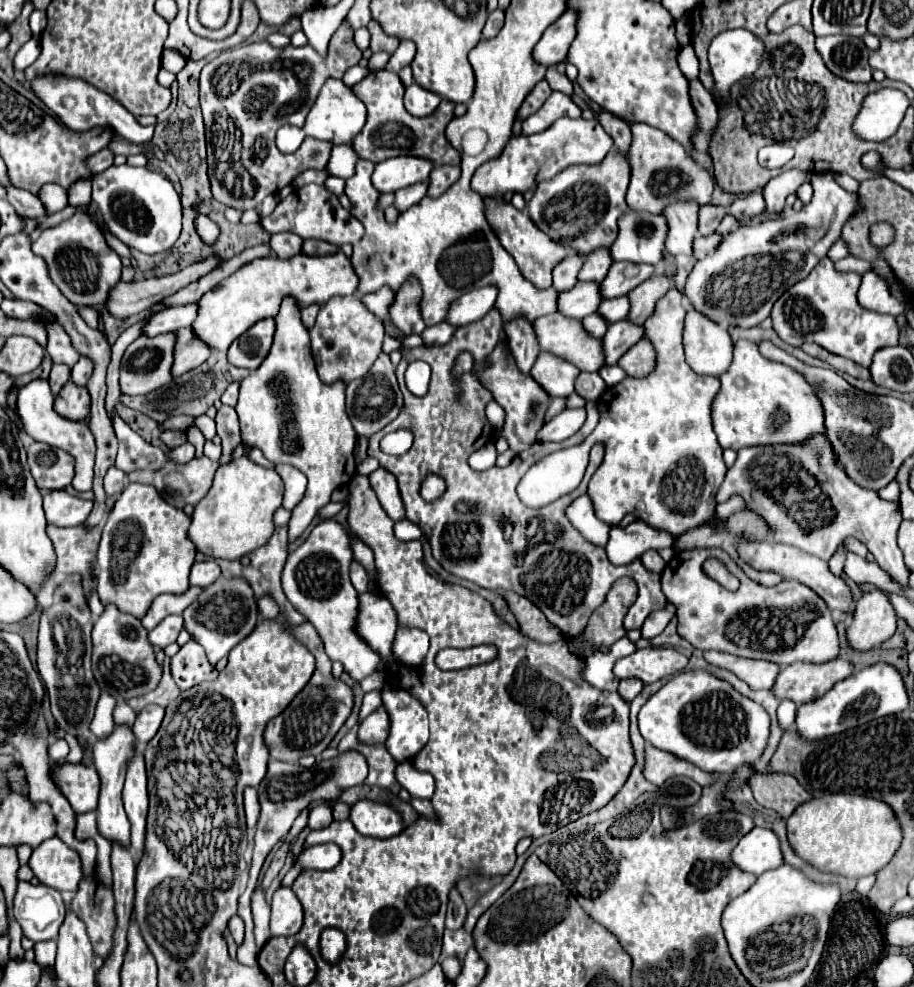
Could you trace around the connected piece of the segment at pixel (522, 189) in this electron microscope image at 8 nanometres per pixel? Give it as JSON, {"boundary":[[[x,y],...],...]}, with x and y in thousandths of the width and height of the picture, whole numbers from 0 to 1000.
{"boundary":[[[612,120],[590,136],[568,136],[557,142],[548,158],[526,166],[515,180],[515,190],[526,199],[550,199],[557,195],[574,197],[585,193],[592,184],[607,180],[627,166],[653,166],[671,148],[671,140],[655,128],[653,122]]]}

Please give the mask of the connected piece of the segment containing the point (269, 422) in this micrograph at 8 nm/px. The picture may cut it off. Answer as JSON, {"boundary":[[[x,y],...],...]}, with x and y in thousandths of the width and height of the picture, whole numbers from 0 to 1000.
{"boundary":[[[321,300],[307,304],[305,316],[301,320],[301,340],[299,351],[286,371],[275,377],[261,393],[259,419],[264,428],[264,442],[272,454],[283,454],[292,466],[299,470],[318,470],[336,482],[336,496],[332,507],[321,515],[316,527],[316,549],[321,549],[345,525],[347,517],[356,513],[362,505],[362,498],[371,492],[380,492],[391,480],[386,454],[391,448],[391,438],[386,436],[380,417],[377,417],[377,387],[369,385],[364,389],[353,389],[347,381],[345,367],[340,363],[338,334],[329,328],[329,312]]]}

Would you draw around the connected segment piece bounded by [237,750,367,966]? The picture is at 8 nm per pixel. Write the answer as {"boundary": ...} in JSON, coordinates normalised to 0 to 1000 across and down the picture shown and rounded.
{"boundary":[[[384,760],[377,764],[371,764],[364,770],[345,774],[340,778],[334,778],[329,774],[316,774],[316,772],[303,772],[303,770],[294,770],[292,776],[292,784],[283,794],[283,813],[286,813],[286,827],[281,833],[281,843],[279,843],[279,857],[277,857],[277,873],[275,873],[275,883],[272,883],[272,896],[270,902],[261,908],[261,920],[259,926],[266,930],[268,934],[268,952],[266,956],[259,960],[259,973],[268,979],[279,979],[281,977],[281,958],[277,952],[277,930],[275,930],[275,906],[281,898],[281,890],[286,883],[286,877],[292,869],[292,865],[296,863],[296,859],[316,843],[318,835],[323,833],[323,829],[329,825],[329,821],[334,821],[340,813],[347,813],[349,809],[353,811],[369,811],[369,806],[384,796],[397,794],[397,790],[402,788],[402,772],[399,768]]]}

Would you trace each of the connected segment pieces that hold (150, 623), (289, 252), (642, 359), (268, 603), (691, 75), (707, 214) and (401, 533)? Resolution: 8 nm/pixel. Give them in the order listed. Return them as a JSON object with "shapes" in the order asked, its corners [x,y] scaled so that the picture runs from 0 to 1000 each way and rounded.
{"shapes":[[[[209,594],[205,600],[200,602],[176,602],[167,608],[165,616],[161,618],[161,622],[156,624],[156,634],[161,638],[167,638],[181,624],[185,622],[200,622],[202,614],[207,614],[207,610],[211,610],[224,596],[220,594]]],[[[305,235],[305,237],[299,237],[294,247],[296,247],[296,253],[303,257],[303,261],[312,263],[312,261],[318,261],[321,257],[325,257],[329,253],[329,241],[325,241],[325,237],[316,237],[316,235]]],[[[701,342],[677,363],[675,369],[686,377],[686,381],[704,383],[704,379],[710,379],[710,375],[714,375],[714,351]]],[[[283,606],[281,608],[281,616],[283,616],[283,628],[294,628],[294,626],[303,626],[305,624],[303,612],[296,606]]],[[[756,45],[747,47],[747,51],[745,51],[745,55],[743,55],[743,69],[745,69],[745,73],[749,75],[752,81],[765,79],[765,61],[763,61],[760,51],[758,51]]],[[[784,207],[767,209],[767,213],[765,213],[765,235],[769,239],[780,237],[793,217],[795,217],[795,211],[793,209],[784,209]]],[[[441,525],[431,532],[431,541],[437,547],[456,547],[463,543],[461,535],[454,529],[450,529],[447,525]]]]}

